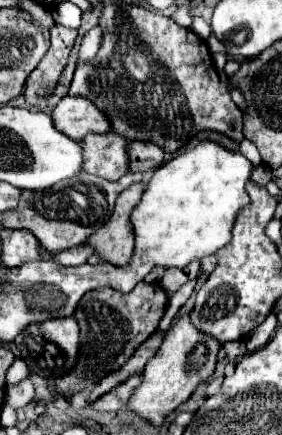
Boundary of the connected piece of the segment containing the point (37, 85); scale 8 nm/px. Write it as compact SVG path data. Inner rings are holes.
M54 24L50 28L50 48L46 56L42 58L42 62L36 66L36 70L28 76L28 82L26 82L24 98L30 108L46 110L48 104L44 104L44 94L48 94L56 86L66 66L66 60L74 46L76 36L78 36L78 30L66 28L62 24Z

